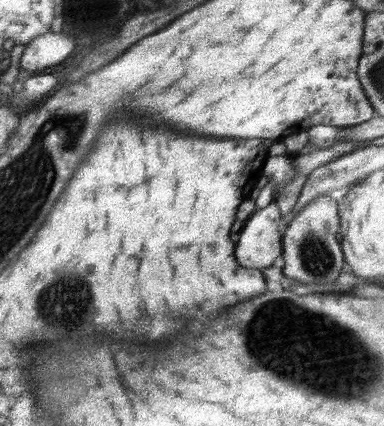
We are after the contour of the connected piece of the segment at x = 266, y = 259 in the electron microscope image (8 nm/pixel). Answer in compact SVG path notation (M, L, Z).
M271 203L262 210L255 211L240 227L240 238L238 240L238 249L235 254L238 257L238 263L247 268L265 269L272 266L277 256L281 256L285 248L282 241L284 237L279 232L279 220L281 212L277 209L275 203Z

